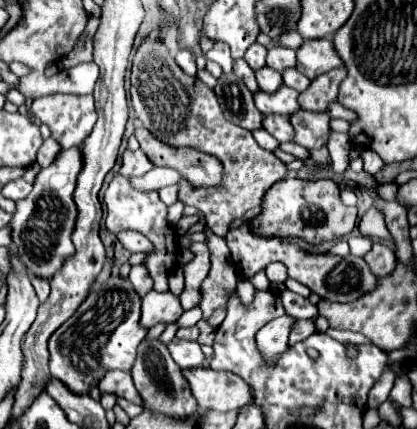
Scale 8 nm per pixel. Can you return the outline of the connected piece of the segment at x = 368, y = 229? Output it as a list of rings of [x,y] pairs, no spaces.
[[[376,208],[368,210],[362,220],[360,220],[360,226],[358,226],[360,234],[362,236],[370,236],[370,238],[380,238],[380,240],[392,240],[384,216],[380,216],[380,212],[376,212]]]

